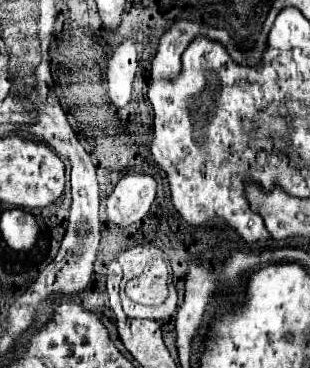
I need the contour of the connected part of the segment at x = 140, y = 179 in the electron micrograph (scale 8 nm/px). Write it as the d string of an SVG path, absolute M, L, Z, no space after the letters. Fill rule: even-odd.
M129 173L121 177L107 197L107 217L119 227L141 221L155 201L155 179L147 173Z

